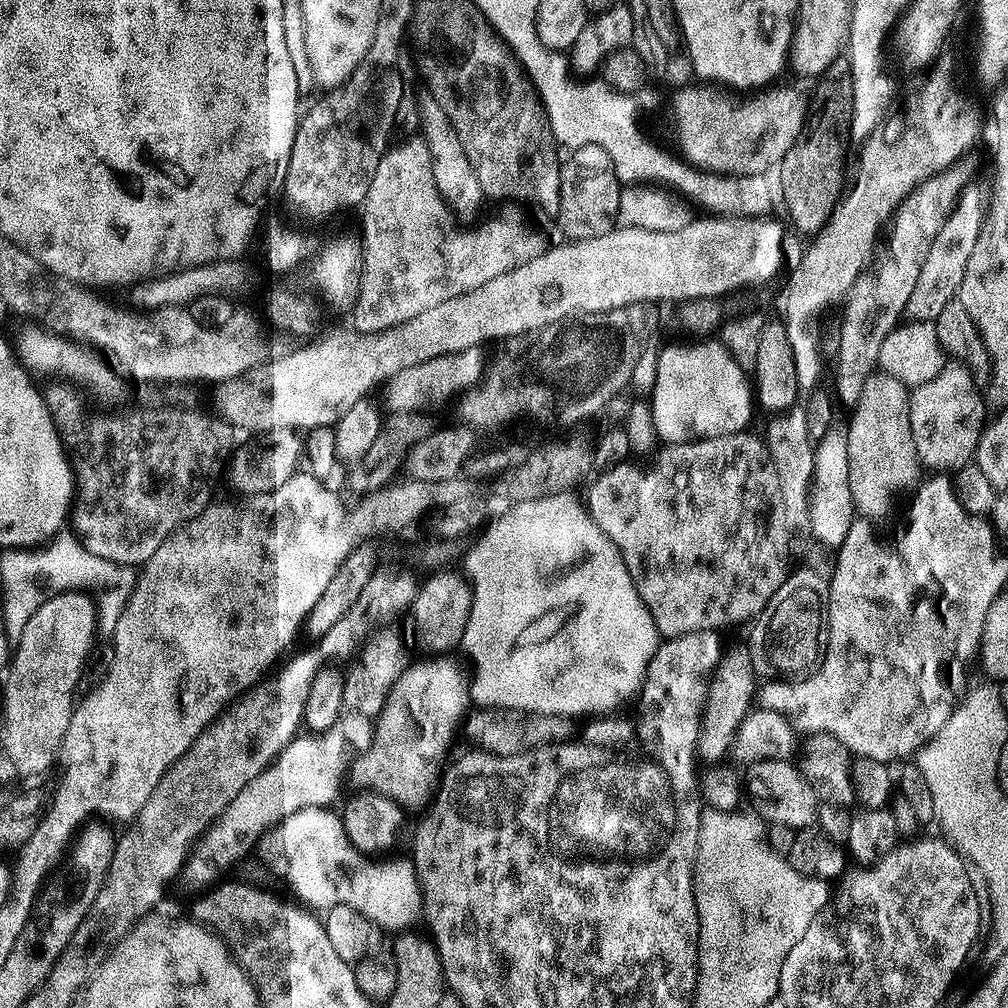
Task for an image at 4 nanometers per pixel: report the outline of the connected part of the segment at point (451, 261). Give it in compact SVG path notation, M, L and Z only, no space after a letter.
M415 139L408 140L405 144L400 144L397 148L392 148L389 152L385 151L381 155L378 170L374 170L374 178L370 182L370 190L366 190L366 198L362 205L362 211L364 211L362 212L363 260L361 262L360 293L357 295L357 300L350 311L350 318L354 322L352 324L353 329L358 332L376 333L381 328L388 327L389 324L401 324L410 318L415 318L417 314L422 314L422 310L430 310L430 306L438 306L438 302L458 298L458 294L466 294L478 286L482 286L482 282L490 282L490 278L498 278L498 274L506 274L510 270L514 270L519 264L530 262L535 256L539 256L541 252L545 251L546 248L543 238L532 229L531 222L516 209L519 208L516 206L509 207L512 208L509 212L504 212L501 216L496 216L493 220L478 225L477 228L456 228L455 222L457 223L457 221L436 188L434 174L432 173L432 161L426 158L428 148L423 139Z

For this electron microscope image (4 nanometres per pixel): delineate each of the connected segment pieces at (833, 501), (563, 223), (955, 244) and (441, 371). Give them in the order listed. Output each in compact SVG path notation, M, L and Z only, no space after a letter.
M833 422L814 448L813 474L808 494L808 515L806 523L812 527L811 539L823 544L828 550L835 550L846 542L850 526L858 518L850 494L850 462L848 461L848 429L843 423Z
M587 144L575 149L569 160L565 159L560 166L560 228L569 241L598 238L612 231L616 225L619 212L619 196L622 181L616 176L616 167L602 150L602 146Z
M958 206L949 214L942 230L938 230L936 237L930 242L930 250L926 250L926 262L922 262L918 282L914 282L914 291L910 294L906 309L907 315L913 320L935 321L937 314L960 291L962 274L966 274L966 262L970 254L974 254L974 242L978 242L982 221L979 207L976 207L977 209L964 207Z
M479 347L467 348L465 352L455 352L449 356L430 358L426 362L418 362L418 366L410 366L387 381L384 392L384 404L392 412L420 412L431 404L440 404L452 395L463 393L480 378L482 374L482 360L480 364Z

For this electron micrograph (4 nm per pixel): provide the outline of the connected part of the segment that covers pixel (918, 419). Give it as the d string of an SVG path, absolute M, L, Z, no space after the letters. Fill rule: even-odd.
M945 366L937 376L930 378L930 382L911 389L908 398L910 430L914 438L916 457L919 458L925 469L933 468L931 471L936 474L952 474L957 468L965 468L968 464L973 463L980 434L986 424L986 419L984 420L985 401L978 388L976 392L976 384L972 381L971 376L962 368L964 367Z

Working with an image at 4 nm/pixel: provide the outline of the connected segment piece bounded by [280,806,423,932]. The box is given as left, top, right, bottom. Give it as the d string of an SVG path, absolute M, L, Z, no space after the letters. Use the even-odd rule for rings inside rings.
M306 807L286 817L280 824L287 858L290 862L289 877L286 882L293 887L297 896L307 907L317 910L327 910L336 905L346 904L359 913L366 914L379 927L388 932L402 932L413 927L418 918L423 915L423 896L420 881L416 876L415 865L408 859L386 858L376 860L361 848L353 844L339 813L334 814L329 807Z

